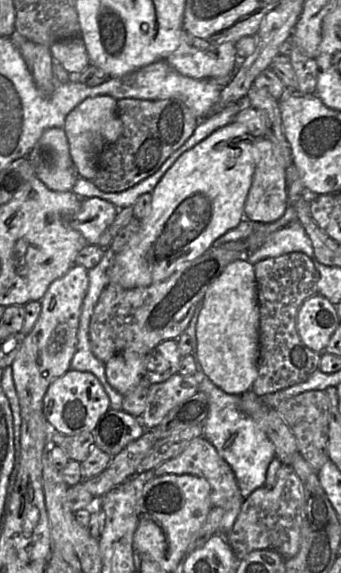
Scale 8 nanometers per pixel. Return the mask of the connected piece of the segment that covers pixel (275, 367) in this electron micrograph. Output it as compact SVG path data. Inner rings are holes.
M291 252L261 260L254 265L254 271L259 304L259 358L258 376L251 390L258 396L263 396L305 382L319 369L321 353L311 350L303 343L296 328L296 317L302 303L318 293L320 274L310 257L302 252Z

